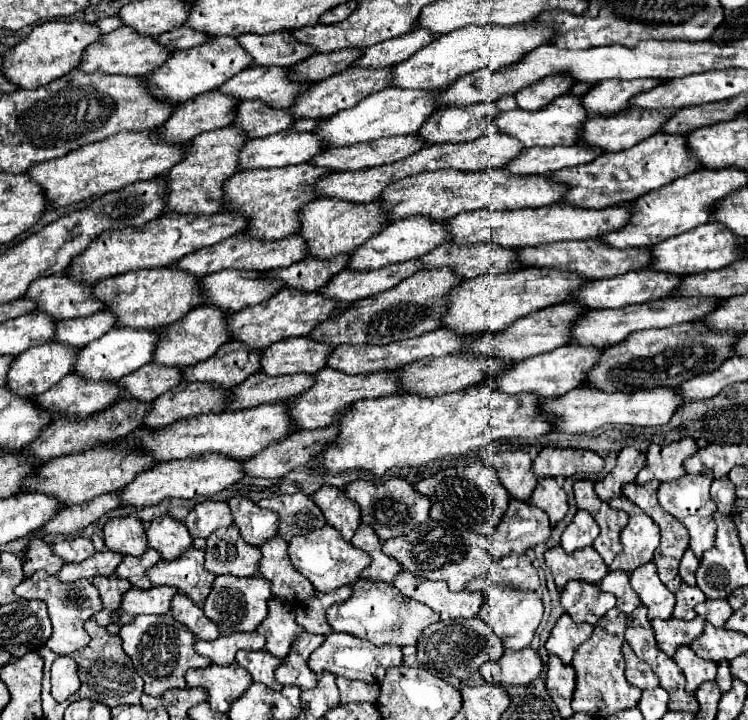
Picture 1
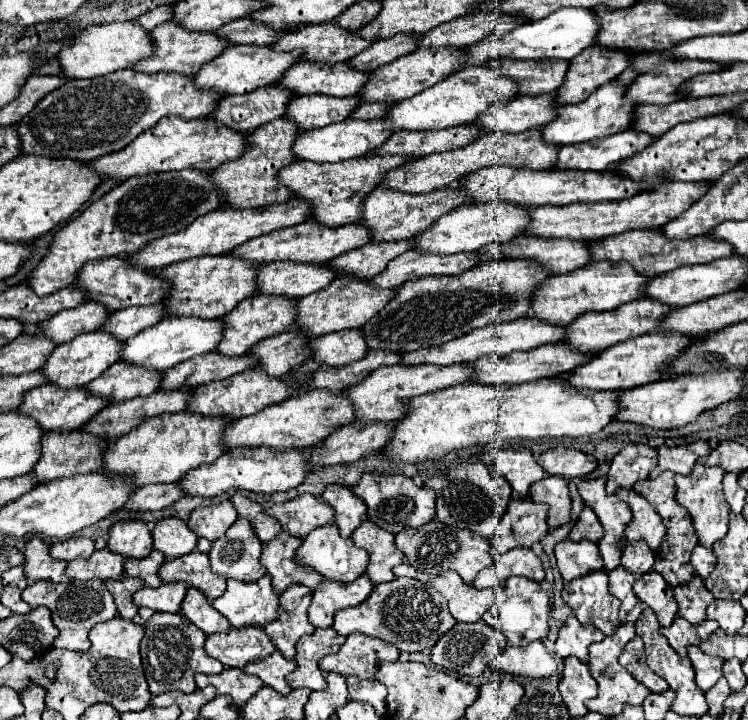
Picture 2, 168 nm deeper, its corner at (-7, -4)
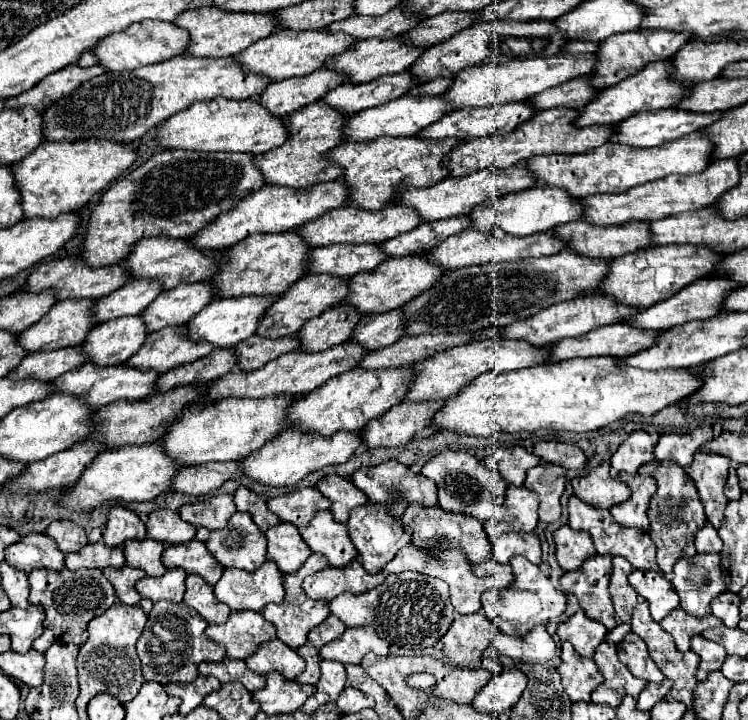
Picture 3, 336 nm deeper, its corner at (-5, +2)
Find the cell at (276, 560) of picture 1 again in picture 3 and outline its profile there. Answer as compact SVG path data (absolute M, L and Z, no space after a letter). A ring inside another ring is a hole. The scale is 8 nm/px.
M281 521L279 525L267 529L265 537L267 537L267 559L275 561L283 575L299 569L311 555L311 549L307 547L299 529L293 523Z

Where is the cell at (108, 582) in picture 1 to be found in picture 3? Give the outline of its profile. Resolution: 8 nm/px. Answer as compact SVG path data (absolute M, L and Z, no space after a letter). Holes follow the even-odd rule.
M125 565L123 569L107 567L107 569L103 569L103 575L113 583L117 599L121 603L137 605L141 601L141 595L135 591L135 581L145 575L141 569L135 569L135 567L129 567L129 565Z

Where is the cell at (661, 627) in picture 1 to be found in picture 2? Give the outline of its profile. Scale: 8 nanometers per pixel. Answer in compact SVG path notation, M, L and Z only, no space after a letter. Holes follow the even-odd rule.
M677 617L669 629L667 629L667 627L661 627L661 633L669 639L669 645L671 645L681 657L685 657L689 645L699 645L699 643L705 641L717 627L719 627L717 621L705 621L705 623L699 623L699 625L691 625L687 619Z

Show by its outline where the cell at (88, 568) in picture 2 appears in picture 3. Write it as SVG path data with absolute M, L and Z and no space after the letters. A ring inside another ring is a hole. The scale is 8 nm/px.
M103 541L99 543L87 543L81 551L65 555L65 567L69 571L81 569L81 567L95 567L95 569L105 569L105 567L123 567L125 557L121 547L109 547Z

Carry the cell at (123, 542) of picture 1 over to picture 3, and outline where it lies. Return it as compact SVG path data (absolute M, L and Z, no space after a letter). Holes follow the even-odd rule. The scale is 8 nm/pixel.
M115 505L107 513L107 525L103 531L103 541L109 547L121 547L129 539L145 539L145 523L139 519L137 513L129 511L127 507Z

